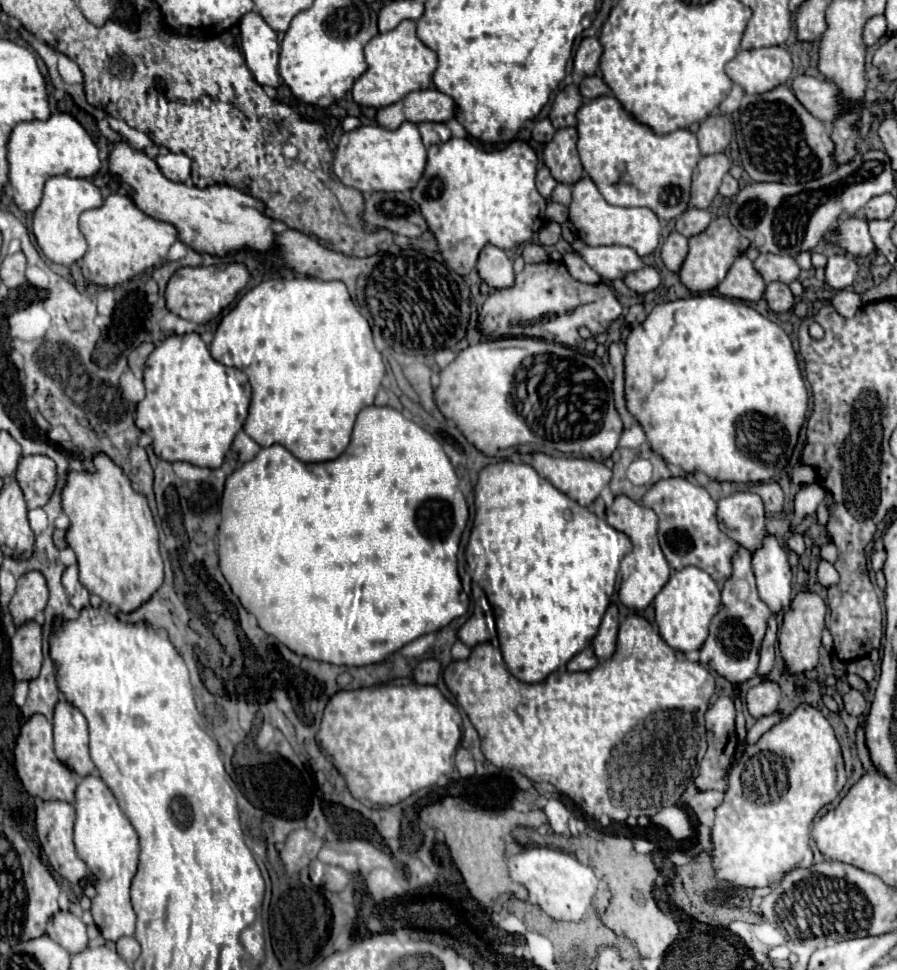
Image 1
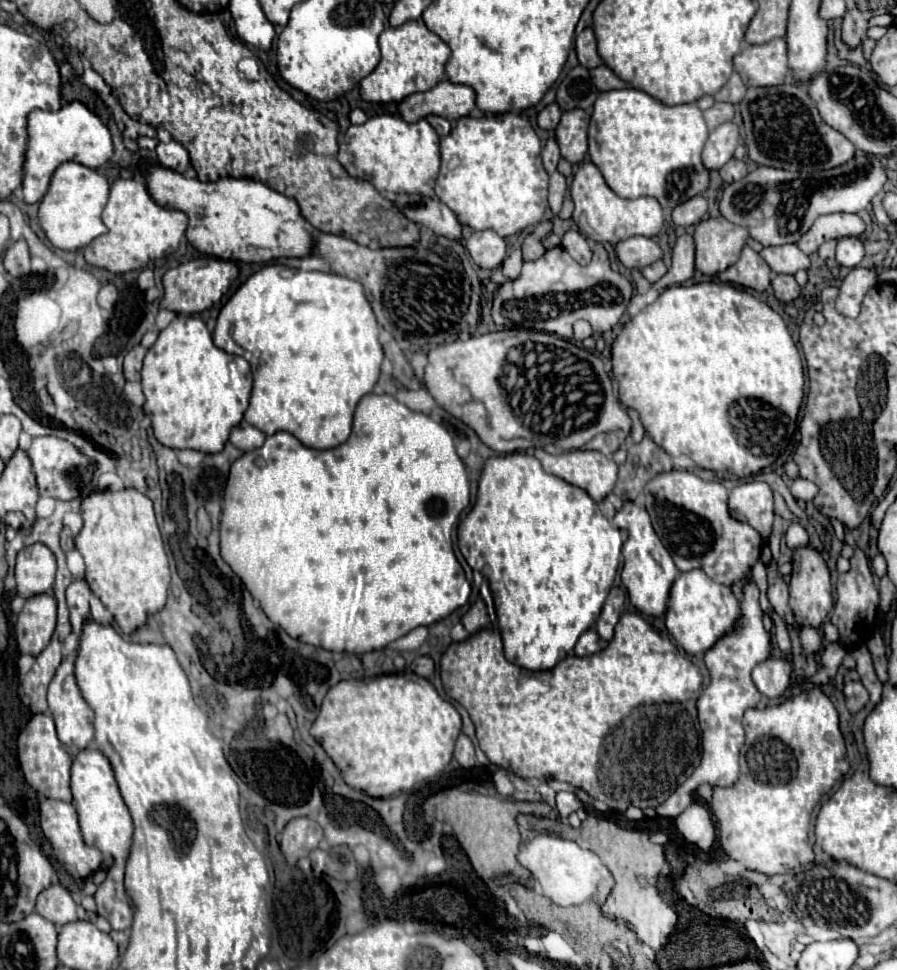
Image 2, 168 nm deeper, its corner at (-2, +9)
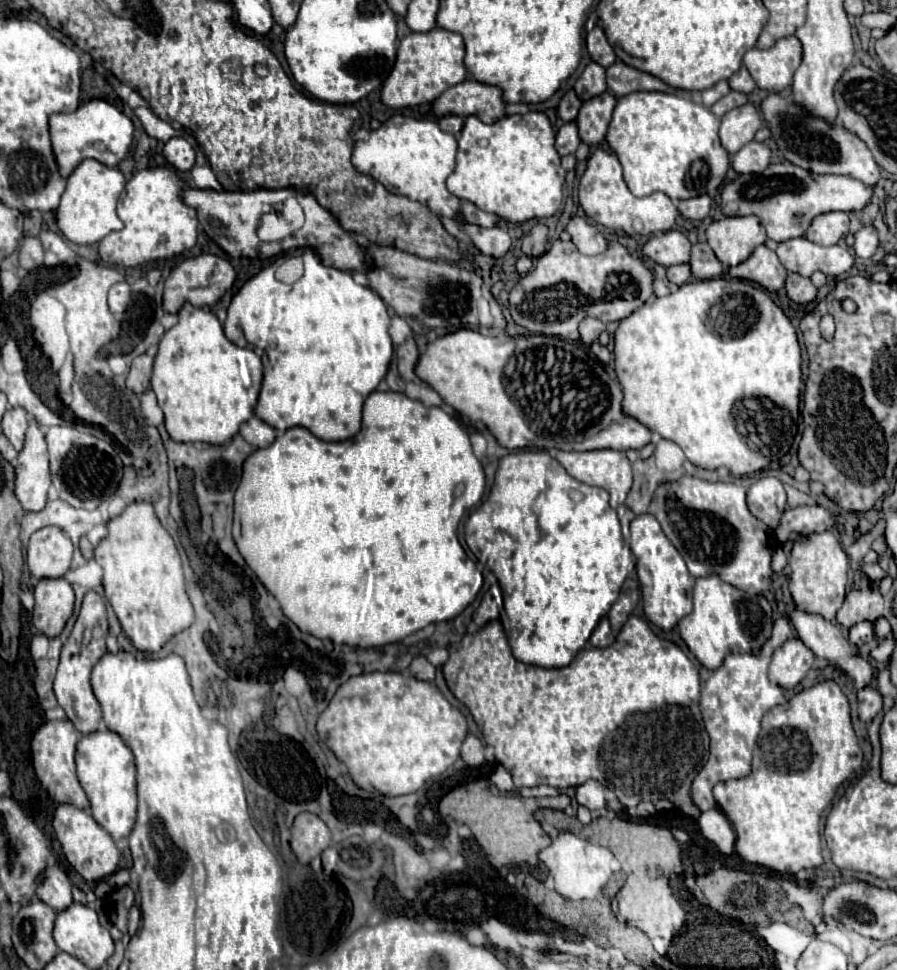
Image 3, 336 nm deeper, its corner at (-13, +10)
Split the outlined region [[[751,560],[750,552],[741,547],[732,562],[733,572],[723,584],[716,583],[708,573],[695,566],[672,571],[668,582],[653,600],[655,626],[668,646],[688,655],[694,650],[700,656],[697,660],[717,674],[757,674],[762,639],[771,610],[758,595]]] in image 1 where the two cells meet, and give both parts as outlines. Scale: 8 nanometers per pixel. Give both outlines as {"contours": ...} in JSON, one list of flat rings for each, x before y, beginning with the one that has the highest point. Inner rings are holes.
{"contours":[[[741,547,734,556,733,572,721,584,721,610,712,618,709,633,697,660,717,674,757,674,760,649,767,630,771,610,758,595,752,558,746,548]],[[688,566,672,571,668,582,653,600,655,626,662,639,674,650,692,655,702,649,712,618,721,610,722,586,701,568]]]}

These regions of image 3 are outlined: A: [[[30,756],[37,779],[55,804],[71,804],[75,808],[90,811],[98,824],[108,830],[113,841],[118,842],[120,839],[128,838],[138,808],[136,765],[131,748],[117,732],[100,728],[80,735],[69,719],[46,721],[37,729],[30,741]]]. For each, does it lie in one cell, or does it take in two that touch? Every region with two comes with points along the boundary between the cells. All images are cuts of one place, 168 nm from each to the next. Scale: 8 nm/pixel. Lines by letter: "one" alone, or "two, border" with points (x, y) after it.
A: two, border (80, 735), (76, 741), (73, 759), (78, 783), (89, 800), (90, 810)

